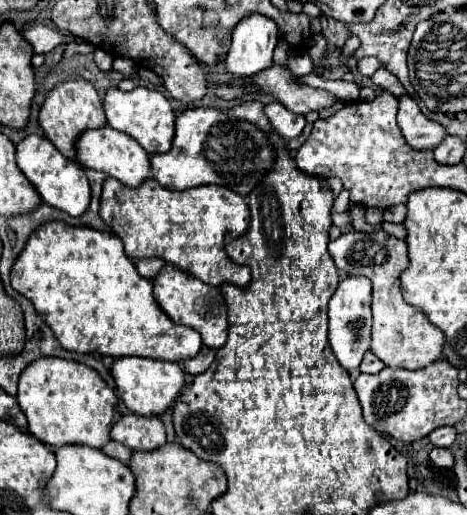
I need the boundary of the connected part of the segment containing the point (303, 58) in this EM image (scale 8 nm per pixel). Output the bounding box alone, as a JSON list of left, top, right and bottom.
[284,53,314,76]

